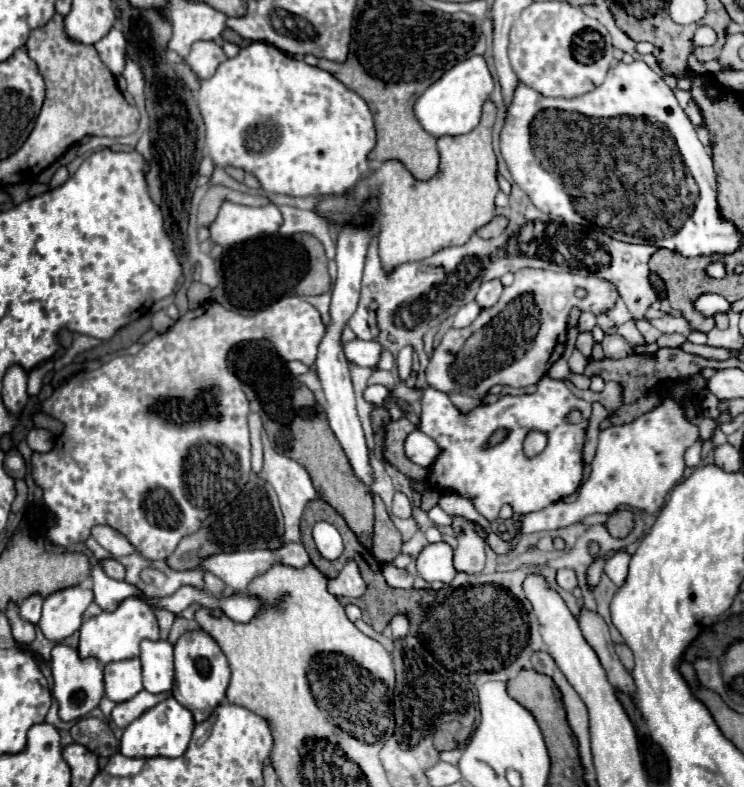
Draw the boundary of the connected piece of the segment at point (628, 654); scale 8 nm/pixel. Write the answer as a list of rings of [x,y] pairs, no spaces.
[[[622,644],[622,646],[616,646],[616,652],[618,652],[620,662],[624,664],[624,668],[626,668],[628,672],[632,672],[632,670],[634,670],[634,654],[632,654],[632,650],[630,650],[626,644]]]

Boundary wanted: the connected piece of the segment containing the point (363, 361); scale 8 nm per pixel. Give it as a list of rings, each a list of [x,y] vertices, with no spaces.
[[[352,340],[348,344],[344,344],[344,354],[346,360],[354,362],[356,366],[364,366],[364,368],[378,368],[380,362],[380,354],[382,354],[382,346],[376,340]]]

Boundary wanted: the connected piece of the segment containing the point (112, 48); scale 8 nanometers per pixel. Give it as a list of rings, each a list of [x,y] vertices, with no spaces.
[[[112,28],[102,40],[94,44],[98,56],[108,66],[108,70],[118,76],[126,62],[126,40],[118,28]]]

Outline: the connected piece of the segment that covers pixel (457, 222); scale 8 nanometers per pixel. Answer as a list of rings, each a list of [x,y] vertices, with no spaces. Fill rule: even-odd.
[[[494,102],[484,104],[480,124],[462,136],[438,138],[440,172],[428,180],[416,180],[400,160],[388,160],[364,176],[350,196],[326,196],[318,202],[318,212],[338,226],[352,222],[364,224],[360,200],[374,192],[378,196],[380,222],[380,258],[384,268],[392,270],[402,262],[416,262],[432,256],[440,248],[466,244],[468,238],[488,224],[494,214],[494,196],[498,194],[498,160],[492,150],[492,126],[496,120]],[[358,198],[358,200],[354,200]]]

